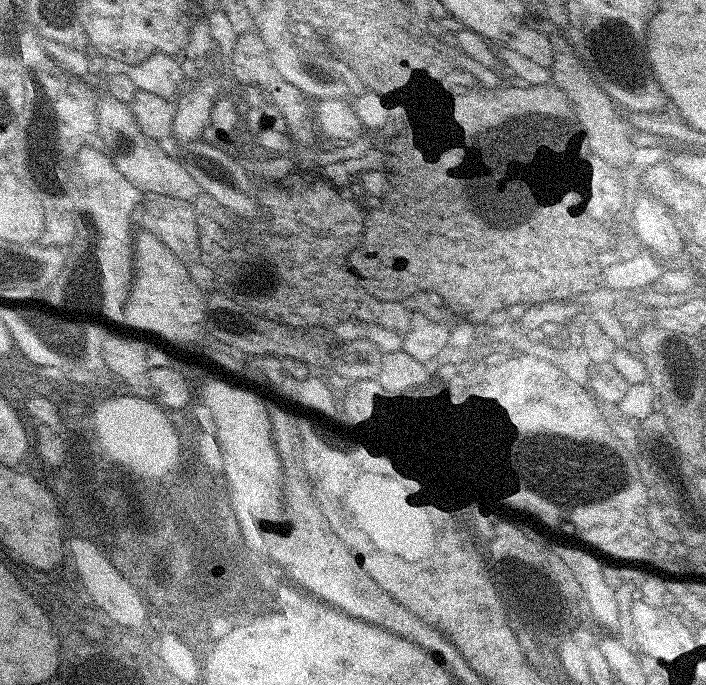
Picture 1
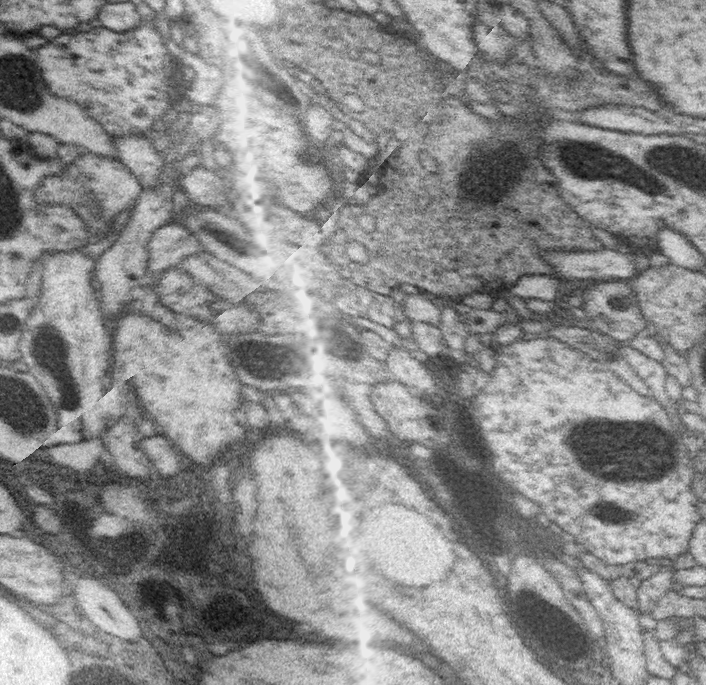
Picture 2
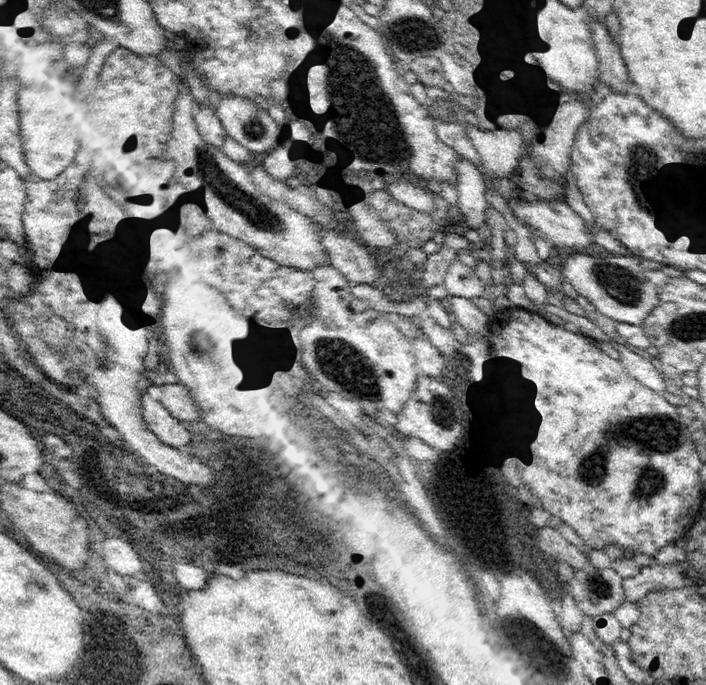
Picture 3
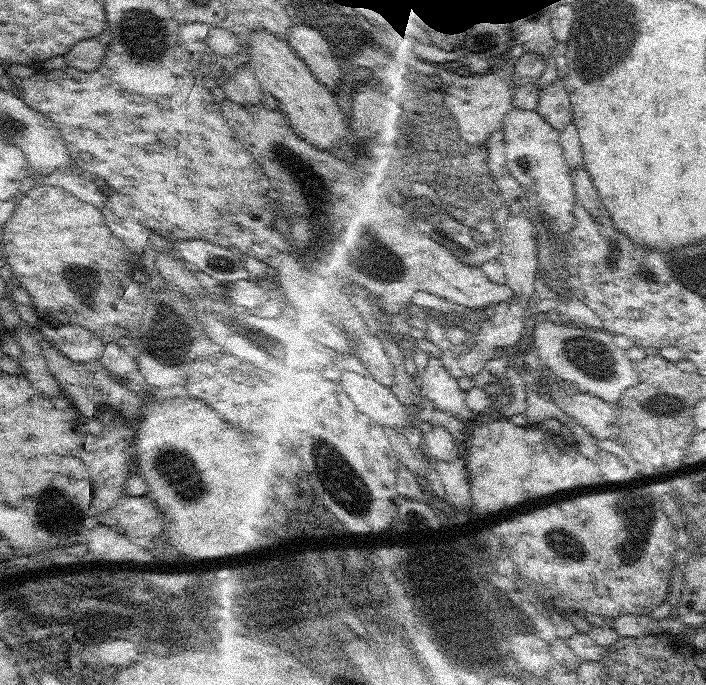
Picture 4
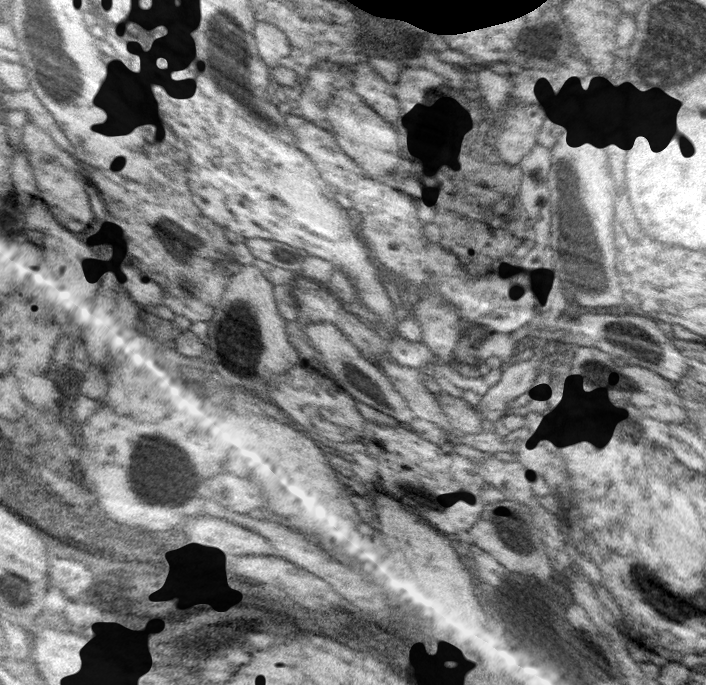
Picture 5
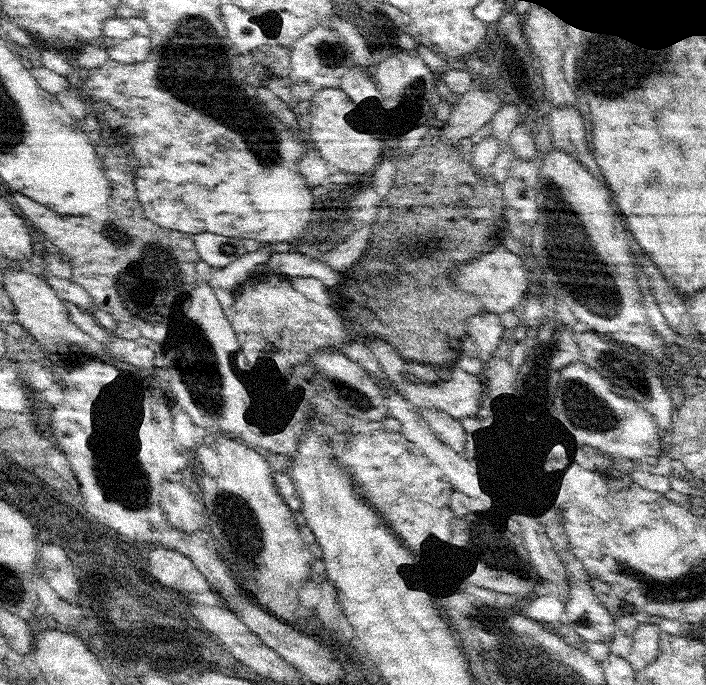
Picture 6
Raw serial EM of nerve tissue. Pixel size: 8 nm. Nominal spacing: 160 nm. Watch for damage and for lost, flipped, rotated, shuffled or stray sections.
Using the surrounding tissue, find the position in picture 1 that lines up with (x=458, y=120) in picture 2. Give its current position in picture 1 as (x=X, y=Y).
(x=478, y=124)

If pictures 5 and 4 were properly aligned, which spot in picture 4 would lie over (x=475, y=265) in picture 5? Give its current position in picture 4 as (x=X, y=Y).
(x=434, y=237)

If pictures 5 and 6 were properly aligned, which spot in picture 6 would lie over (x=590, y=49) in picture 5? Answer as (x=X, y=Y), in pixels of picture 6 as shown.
(x=541, y=46)

